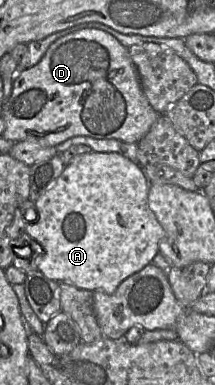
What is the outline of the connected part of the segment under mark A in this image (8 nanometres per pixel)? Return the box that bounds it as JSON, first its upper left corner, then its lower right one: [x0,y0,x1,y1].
[26,152,164,294]

